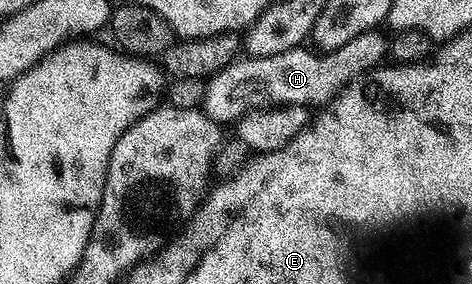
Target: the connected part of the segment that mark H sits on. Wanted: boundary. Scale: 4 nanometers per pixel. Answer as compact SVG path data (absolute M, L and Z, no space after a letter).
M380 30L363 32L358 38L350 38L346 46L338 46L329 52L301 46L273 56L238 58L230 66L207 77L202 111L216 124L232 126L250 112L285 108L287 104L309 110L323 109L345 86L371 73L383 61L380 59L389 55L390 40L382 33Z

